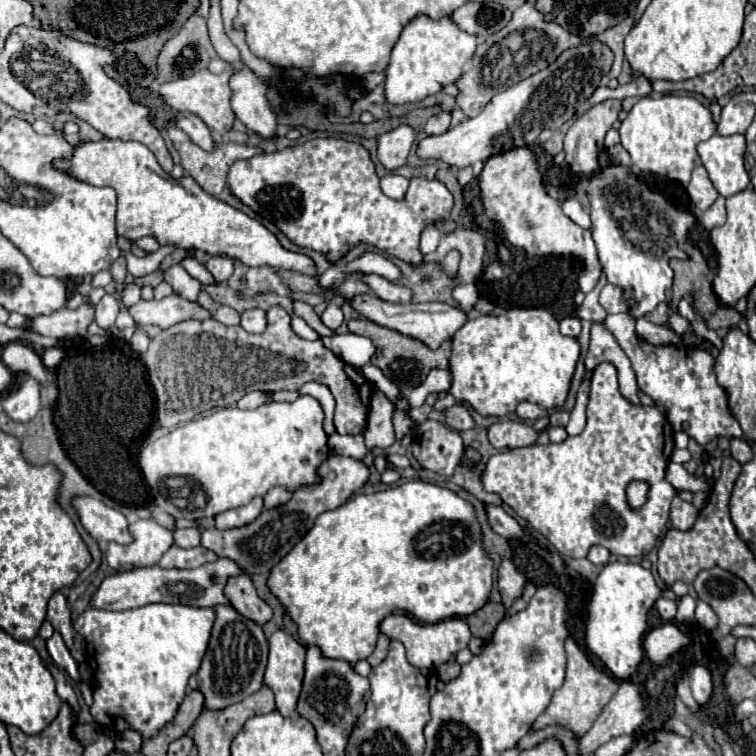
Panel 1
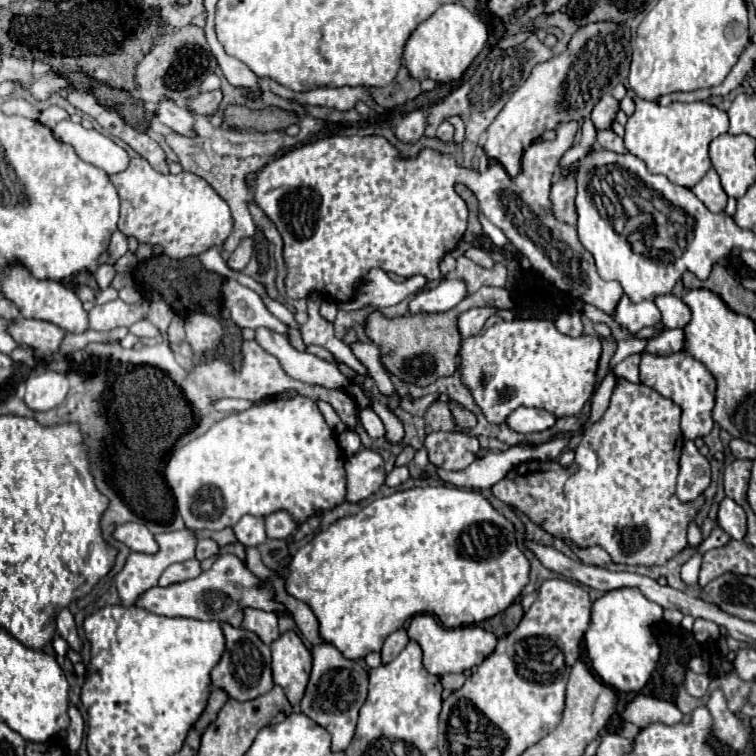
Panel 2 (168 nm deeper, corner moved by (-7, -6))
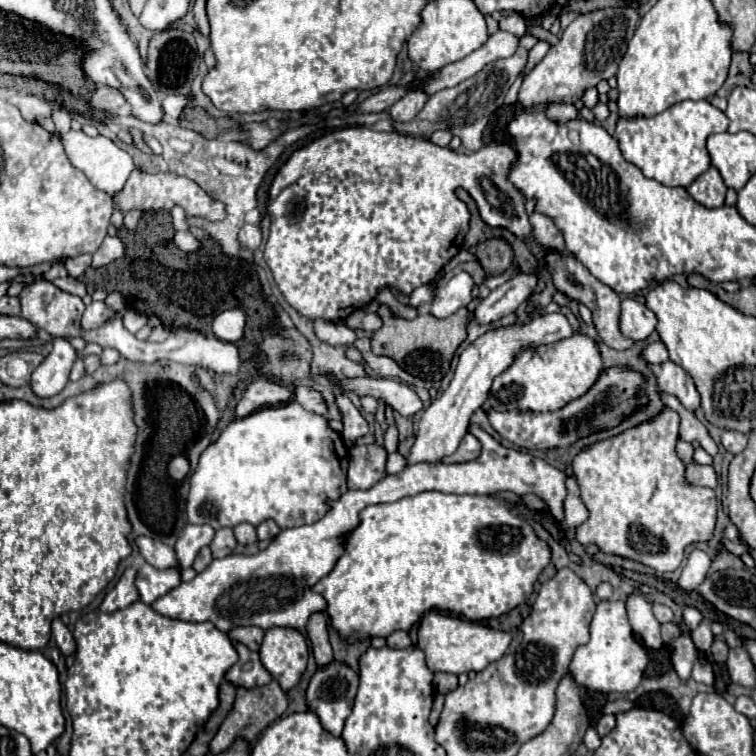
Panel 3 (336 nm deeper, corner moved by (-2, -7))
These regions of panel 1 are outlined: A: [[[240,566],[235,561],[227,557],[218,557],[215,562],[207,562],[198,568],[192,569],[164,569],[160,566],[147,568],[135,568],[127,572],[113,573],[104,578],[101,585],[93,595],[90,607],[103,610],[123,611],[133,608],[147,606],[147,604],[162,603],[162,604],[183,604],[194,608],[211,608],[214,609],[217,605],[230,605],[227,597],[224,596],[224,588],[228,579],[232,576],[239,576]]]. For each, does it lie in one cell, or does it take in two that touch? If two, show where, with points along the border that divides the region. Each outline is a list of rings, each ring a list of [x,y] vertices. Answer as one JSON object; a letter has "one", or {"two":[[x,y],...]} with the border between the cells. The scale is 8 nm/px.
{"A":"one"}

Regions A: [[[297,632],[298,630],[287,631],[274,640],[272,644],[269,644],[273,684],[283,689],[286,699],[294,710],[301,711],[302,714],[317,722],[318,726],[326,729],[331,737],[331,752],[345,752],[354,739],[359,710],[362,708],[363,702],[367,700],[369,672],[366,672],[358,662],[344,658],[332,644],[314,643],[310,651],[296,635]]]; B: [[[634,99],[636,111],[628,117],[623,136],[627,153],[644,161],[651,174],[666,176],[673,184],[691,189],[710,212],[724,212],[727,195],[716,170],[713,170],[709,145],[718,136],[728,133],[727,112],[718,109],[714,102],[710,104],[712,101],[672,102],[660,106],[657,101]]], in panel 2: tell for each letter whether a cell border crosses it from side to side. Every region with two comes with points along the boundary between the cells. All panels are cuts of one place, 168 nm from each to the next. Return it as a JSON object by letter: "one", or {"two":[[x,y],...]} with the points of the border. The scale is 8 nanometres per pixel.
{"A":{"two":[[311,651],[312,664],[310,673],[298,704],[298,709]]},"B":{"two":[[712,169],[701,178],[690,188]]}}

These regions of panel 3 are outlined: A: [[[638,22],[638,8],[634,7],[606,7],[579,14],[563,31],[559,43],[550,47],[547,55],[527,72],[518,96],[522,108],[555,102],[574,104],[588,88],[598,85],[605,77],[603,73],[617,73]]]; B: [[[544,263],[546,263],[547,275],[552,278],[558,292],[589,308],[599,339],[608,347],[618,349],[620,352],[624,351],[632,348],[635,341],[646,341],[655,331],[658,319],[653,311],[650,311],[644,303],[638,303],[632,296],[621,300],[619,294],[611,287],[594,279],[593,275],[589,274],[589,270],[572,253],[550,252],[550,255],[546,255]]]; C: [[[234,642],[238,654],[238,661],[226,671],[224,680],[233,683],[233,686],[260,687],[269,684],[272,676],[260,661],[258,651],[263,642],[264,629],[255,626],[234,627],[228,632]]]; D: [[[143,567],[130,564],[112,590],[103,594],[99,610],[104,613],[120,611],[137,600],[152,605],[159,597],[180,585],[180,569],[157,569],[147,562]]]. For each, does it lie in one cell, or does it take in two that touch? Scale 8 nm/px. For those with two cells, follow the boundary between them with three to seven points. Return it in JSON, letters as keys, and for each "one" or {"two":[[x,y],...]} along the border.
{"A":"one","B":{"two":[[622,300],[619,306],[619,329],[622,334],[633,342]]},"C":{"two":[[234,642],[241,642],[257,652]]},"D":{"two":[[136,567],[134,586],[138,592],[139,599]]}}

